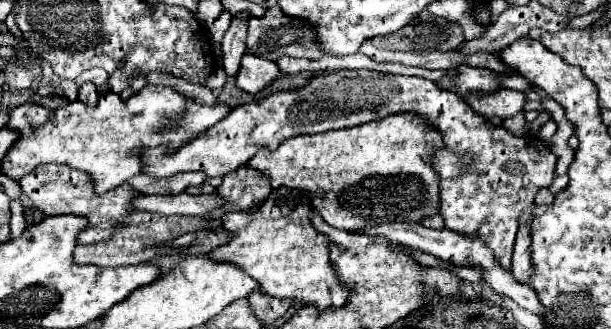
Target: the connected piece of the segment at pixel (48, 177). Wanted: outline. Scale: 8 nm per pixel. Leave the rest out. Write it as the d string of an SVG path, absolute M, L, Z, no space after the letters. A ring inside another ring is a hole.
M43 163L41 167L35 167L29 175L19 179L19 185L21 185L23 195L27 195L31 199L33 209L37 209L43 215L71 213L71 215L85 217L89 225L87 225L87 229L81 231L81 235L77 235L79 245L89 245L89 243L109 239L117 229L115 221L119 221L131 209L133 197L139 195L129 185L121 185L113 191L99 195L93 191L93 185L91 185L91 179L87 173L75 171L73 167L65 167L65 165L55 165L55 163Z

